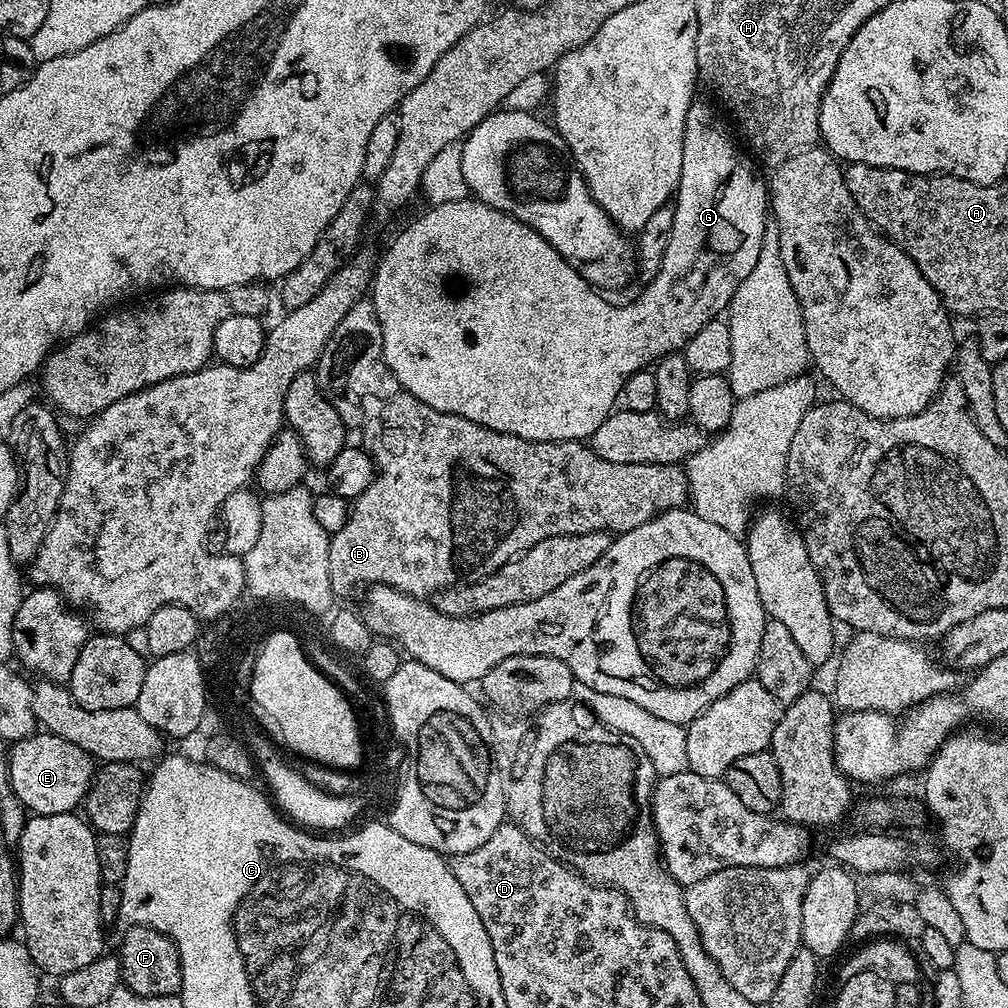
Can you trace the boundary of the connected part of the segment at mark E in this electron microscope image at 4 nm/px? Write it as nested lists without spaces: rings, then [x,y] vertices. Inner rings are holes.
[[[47,730],[15,741],[8,753],[8,762],[13,794],[29,813],[37,816],[76,812],[83,805],[88,787],[92,785],[92,757],[74,746],[74,742],[66,742],[66,738],[58,738]]]

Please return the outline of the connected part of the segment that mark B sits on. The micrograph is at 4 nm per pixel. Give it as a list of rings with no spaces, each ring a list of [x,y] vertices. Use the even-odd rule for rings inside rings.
[[[406,391],[393,396],[387,401],[385,408],[388,409],[381,416],[373,415],[363,429],[365,430],[363,447],[372,455],[372,460],[376,463],[374,482],[370,482],[370,486],[366,486],[366,490],[351,505],[346,526],[342,526],[342,530],[331,533],[329,576],[332,589],[340,598],[350,595],[355,588],[362,587],[363,589],[365,586],[374,584],[385,584],[408,596],[431,598],[443,588],[459,585],[463,580],[471,582],[494,574],[494,570],[506,566],[506,562],[530,550],[538,542],[545,540],[547,536],[577,536],[591,532],[609,534],[629,532],[672,508],[682,508],[689,503],[687,474],[679,464],[606,462],[606,458],[598,458],[598,454],[594,454],[594,450],[587,443],[579,440],[534,442],[526,438],[518,438],[514,434],[502,434],[498,430],[478,426],[478,422],[470,422],[461,416],[434,410],[426,406],[426,402],[418,402],[418,398],[414,398]]]

